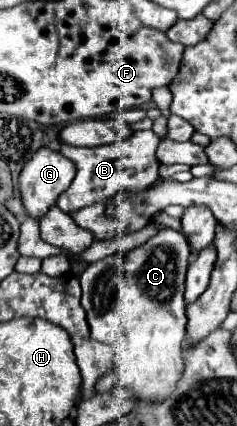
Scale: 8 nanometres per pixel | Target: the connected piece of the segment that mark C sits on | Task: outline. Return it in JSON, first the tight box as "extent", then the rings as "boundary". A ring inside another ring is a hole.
{"extent":[79,229,189,403],"boundary":[[[161,229],[157,237],[147,243],[127,251],[109,255],[97,263],[91,263],[87,271],[79,277],[83,299],[81,305],[87,313],[87,323],[91,329],[91,339],[115,347],[113,371],[117,373],[117,385],[121,385],[131,397],[145,403],[163,403],[167,395],[177,387],[179,375],[183,375],[183,341],[185,341],[185,271],[189,265],[189,245],[177,229]]]}

